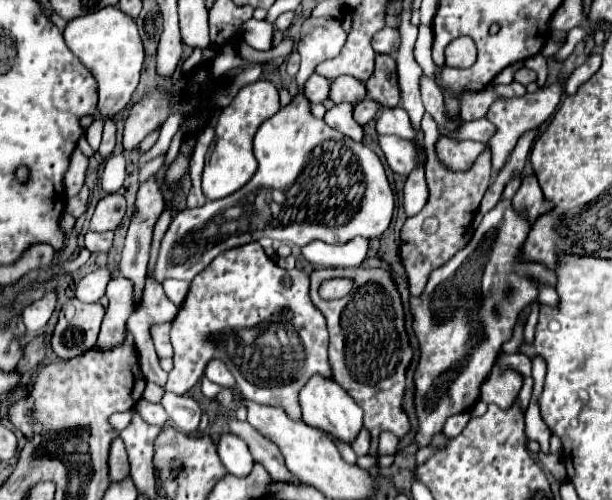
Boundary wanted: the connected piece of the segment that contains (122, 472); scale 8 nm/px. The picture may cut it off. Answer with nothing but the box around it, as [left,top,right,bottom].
[109,436,129,482]

